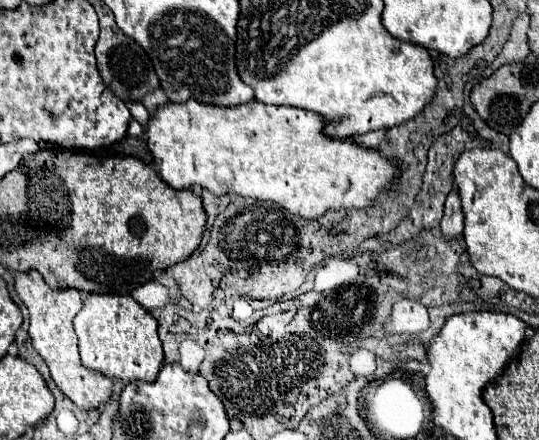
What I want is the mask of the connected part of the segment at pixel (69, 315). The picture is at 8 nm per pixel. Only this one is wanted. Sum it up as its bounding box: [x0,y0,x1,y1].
[16,270,114,410]

